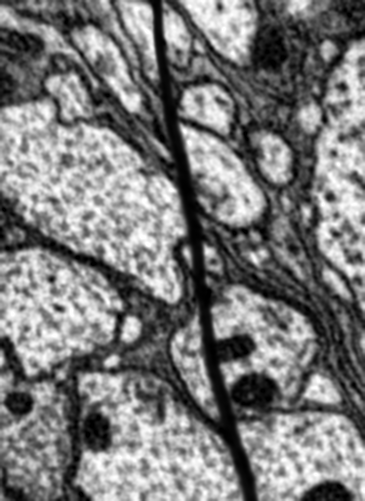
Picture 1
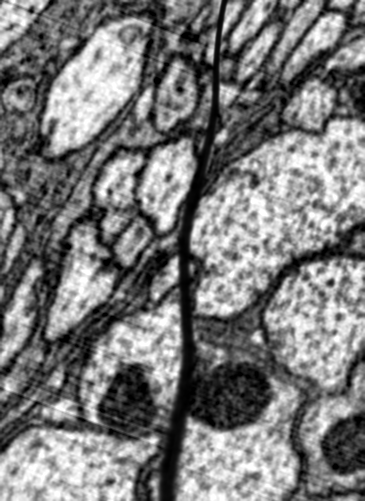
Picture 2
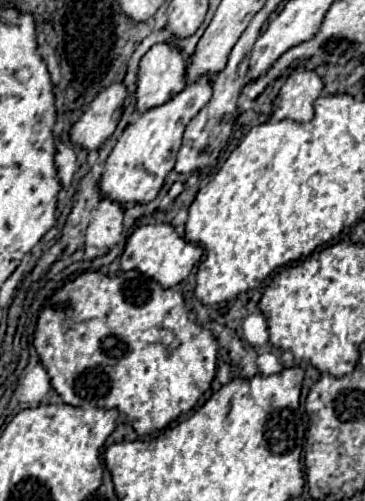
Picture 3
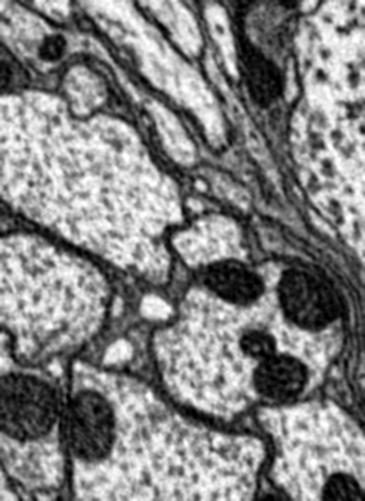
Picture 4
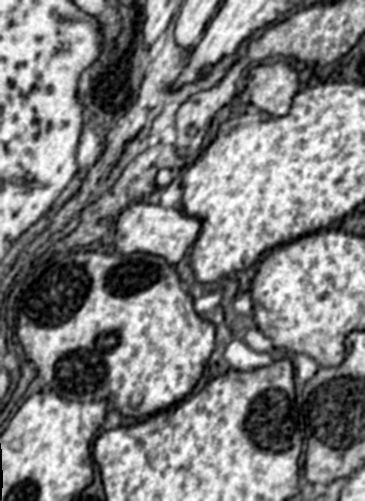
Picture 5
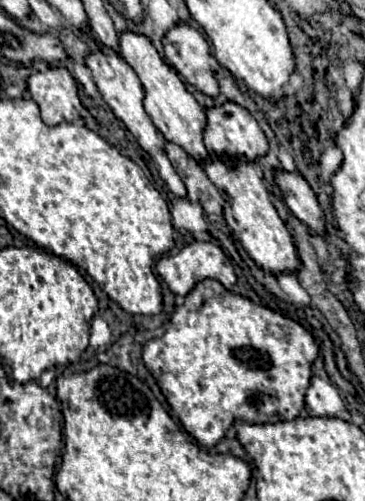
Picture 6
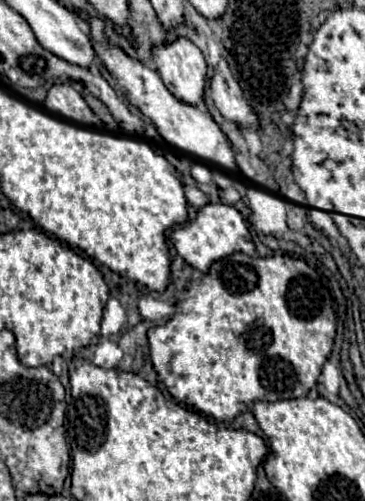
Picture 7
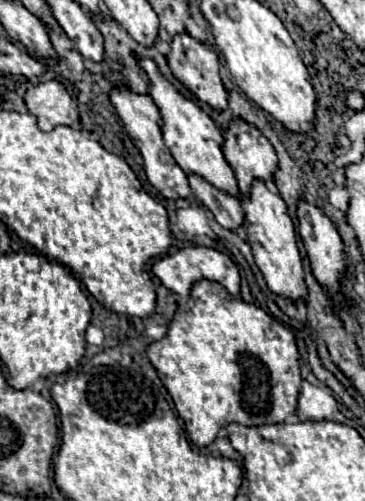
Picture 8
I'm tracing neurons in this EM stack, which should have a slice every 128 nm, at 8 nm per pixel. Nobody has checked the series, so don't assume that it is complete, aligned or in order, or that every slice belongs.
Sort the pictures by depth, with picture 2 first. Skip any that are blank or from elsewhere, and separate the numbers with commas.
2, 8, 6, 1, 3, 7, 4, 5

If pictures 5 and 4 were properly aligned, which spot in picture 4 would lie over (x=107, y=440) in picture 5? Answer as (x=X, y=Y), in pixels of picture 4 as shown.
(x=258, y=439)

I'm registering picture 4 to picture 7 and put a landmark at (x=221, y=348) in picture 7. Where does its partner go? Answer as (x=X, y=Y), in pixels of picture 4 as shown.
(x=215, y=356)

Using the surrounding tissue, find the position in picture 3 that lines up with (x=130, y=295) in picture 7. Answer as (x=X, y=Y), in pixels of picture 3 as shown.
(x=234, y=302)

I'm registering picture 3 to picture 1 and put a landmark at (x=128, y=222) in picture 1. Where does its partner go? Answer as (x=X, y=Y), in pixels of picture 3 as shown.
(x=255, y=226)

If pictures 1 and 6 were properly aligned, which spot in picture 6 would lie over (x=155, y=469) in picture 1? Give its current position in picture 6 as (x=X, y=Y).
(x=135, y=476)

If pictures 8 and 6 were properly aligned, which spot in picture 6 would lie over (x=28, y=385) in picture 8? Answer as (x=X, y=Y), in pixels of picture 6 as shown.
(x=31, y=382)

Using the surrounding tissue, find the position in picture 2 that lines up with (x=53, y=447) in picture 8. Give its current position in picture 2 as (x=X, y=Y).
(x=297, y=449)

